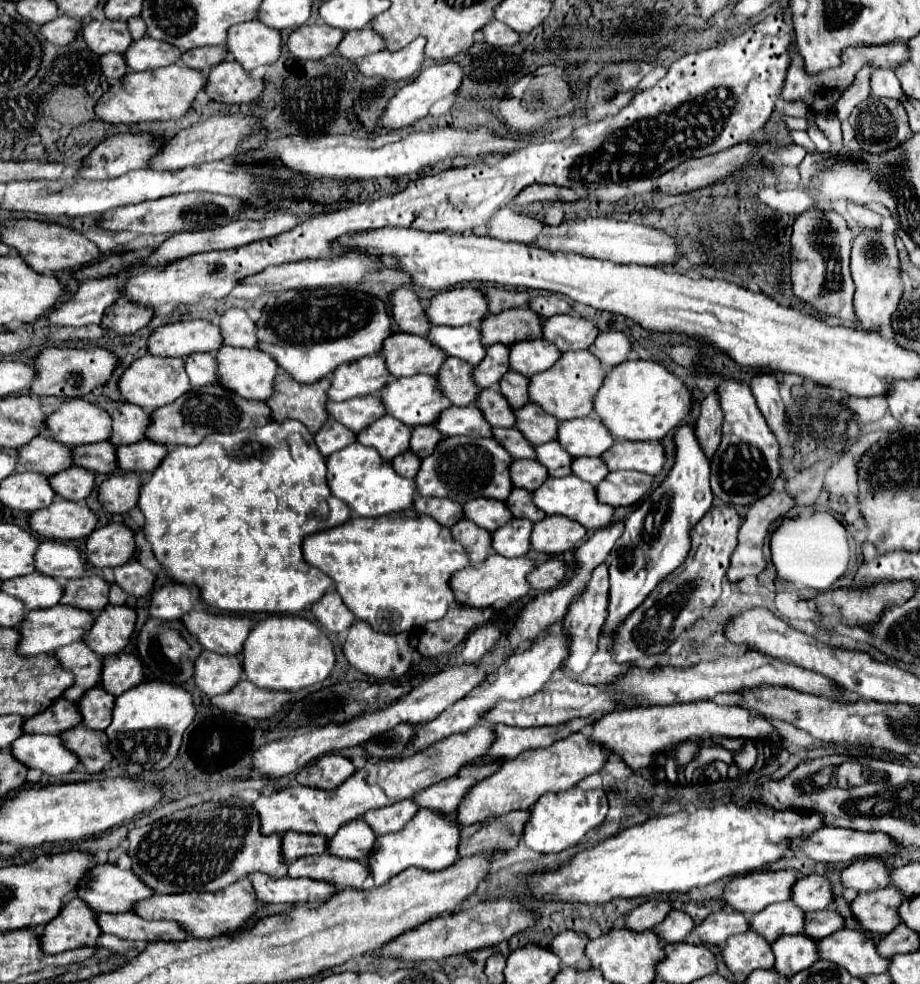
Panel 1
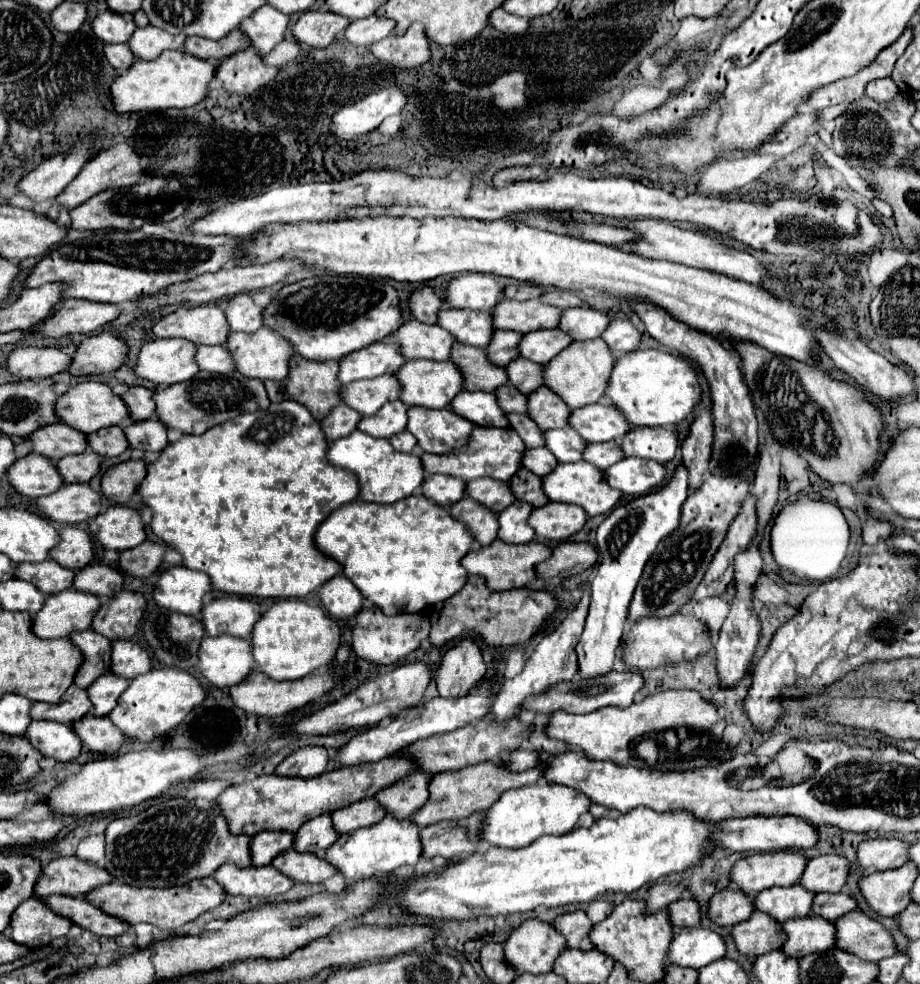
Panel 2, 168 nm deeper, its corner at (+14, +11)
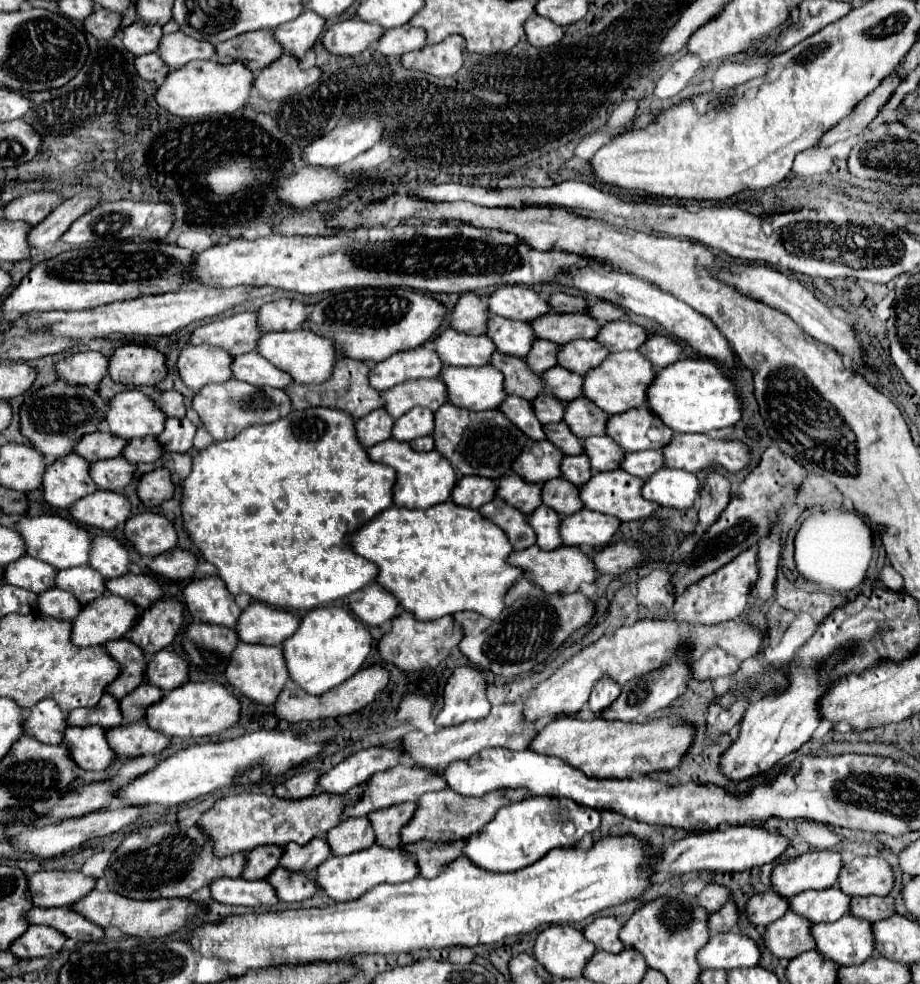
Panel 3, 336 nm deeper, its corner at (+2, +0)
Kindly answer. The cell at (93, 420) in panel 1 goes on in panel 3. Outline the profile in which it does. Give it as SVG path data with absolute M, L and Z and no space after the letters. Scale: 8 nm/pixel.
M128 389L110 401L106 421L110 431L124 439L158 437L164 431L166 413L142 391Z

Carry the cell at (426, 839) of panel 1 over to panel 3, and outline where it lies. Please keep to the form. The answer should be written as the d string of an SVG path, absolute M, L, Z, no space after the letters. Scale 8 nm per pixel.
M368 847L364 851L356 851L346 857L332 855L328 857L318 869L316 869L316 885L324 889L324 893L332 901L352 901L370 891L372 887L380 883L404 883L408 879L416 877L416 863L412 863L412 857L402 849L384 849L384 847Z

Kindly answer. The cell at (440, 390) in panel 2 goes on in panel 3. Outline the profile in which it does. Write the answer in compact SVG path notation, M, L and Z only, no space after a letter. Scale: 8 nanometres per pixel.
M444 367L440 377L448 387L448 397L456 407L468 407L470 411L486 411L496 409L508 397L504 391L504 375L496 367Z

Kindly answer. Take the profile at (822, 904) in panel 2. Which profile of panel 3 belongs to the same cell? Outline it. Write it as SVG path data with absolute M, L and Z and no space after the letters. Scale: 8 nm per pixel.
M868 895L862 899L854 897L850 913L874 923L892 917L896 913L896 903L892 897L878 897L878 895Z

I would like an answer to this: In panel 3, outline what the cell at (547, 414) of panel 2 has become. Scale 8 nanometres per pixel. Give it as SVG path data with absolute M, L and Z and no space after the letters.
M580 397L568 403L568 415L564 415L564 421L568 423L568 427L572 427L572 431L576 431L580 439L586 439L592 435L604 435L608 419L610 415L600 407L596 407L586 397Z

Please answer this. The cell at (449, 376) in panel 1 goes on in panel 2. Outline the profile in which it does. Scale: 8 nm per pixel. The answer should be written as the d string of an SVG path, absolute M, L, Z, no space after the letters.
M454 344L450 352L450 360L462 372L462 390L484 390L492 392L494 388L508 382L504 368L498 368L486 360L484 348L472 348L466 344Z

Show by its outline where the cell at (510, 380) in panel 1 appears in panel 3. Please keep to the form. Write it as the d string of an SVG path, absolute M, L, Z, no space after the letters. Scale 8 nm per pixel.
M554 367L552 371L544 373L544 379L548 379L548 389L552 391L552 395L560 395L560 399L564 401L574 401L582 395L584 377L564 367Z

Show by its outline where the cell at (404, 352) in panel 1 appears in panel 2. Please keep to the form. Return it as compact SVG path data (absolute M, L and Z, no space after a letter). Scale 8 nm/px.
M408 320L400 324L392 334L390 340L394 340L400 346L400 354L406 360L448 360L450 346L454 344L452 336L444 332L444 328L428 326L418 320Z

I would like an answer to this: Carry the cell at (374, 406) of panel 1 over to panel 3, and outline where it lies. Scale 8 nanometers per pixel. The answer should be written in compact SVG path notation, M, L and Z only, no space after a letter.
M418 379L418 381L400 383L400 385L384 391L382 395L386 401L384 409L394 419L402 417L406 411L410 411L416 405L436 411L438 407L442 407L448 401L446 385L442 383L442 379Z

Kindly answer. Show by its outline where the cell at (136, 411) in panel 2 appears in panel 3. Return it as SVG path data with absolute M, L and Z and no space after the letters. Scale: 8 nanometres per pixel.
M164 391L162 397L156 401L156 405L160 405L160 409L168 417L184 417L186 415L186 401L184 401L184 395L180 395L178 391Z

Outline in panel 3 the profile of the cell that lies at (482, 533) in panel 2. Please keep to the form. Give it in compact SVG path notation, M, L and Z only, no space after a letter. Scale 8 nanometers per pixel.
M494 497L484 507L480 507L480 513L486 519L492 519L492 523L496 523L500 529L504 529L508 537L512 537L514 551L522 551L522 549L536 545L536 533L534 533L532 525L528 523L528 515L518 511L512 505L504 503L504 499Z

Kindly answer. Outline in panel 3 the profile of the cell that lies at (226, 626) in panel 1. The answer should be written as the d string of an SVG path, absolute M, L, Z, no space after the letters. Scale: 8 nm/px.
M256 601L240 615L236 631L240 631L240 641L246 643L282 645L282 641L296 633L298 623L288 611Z

